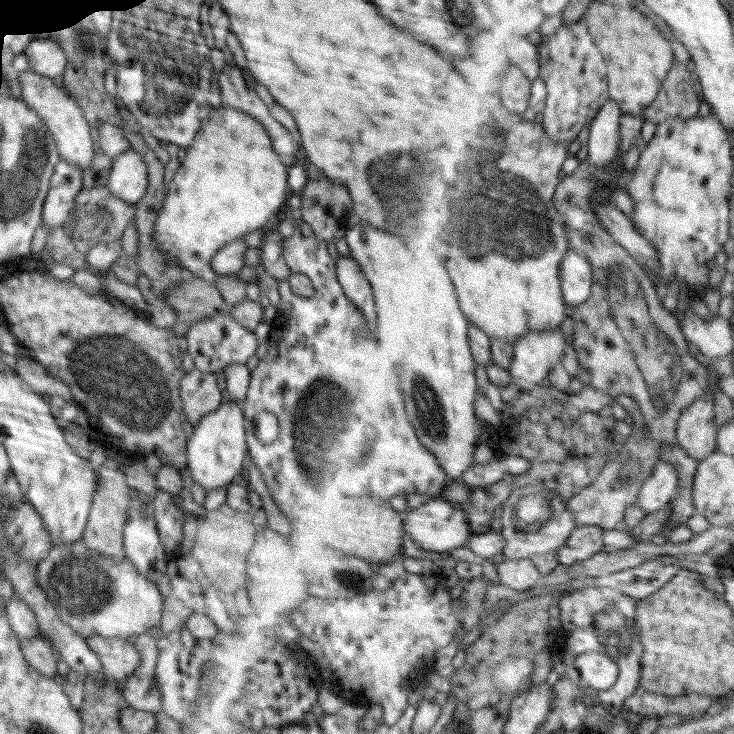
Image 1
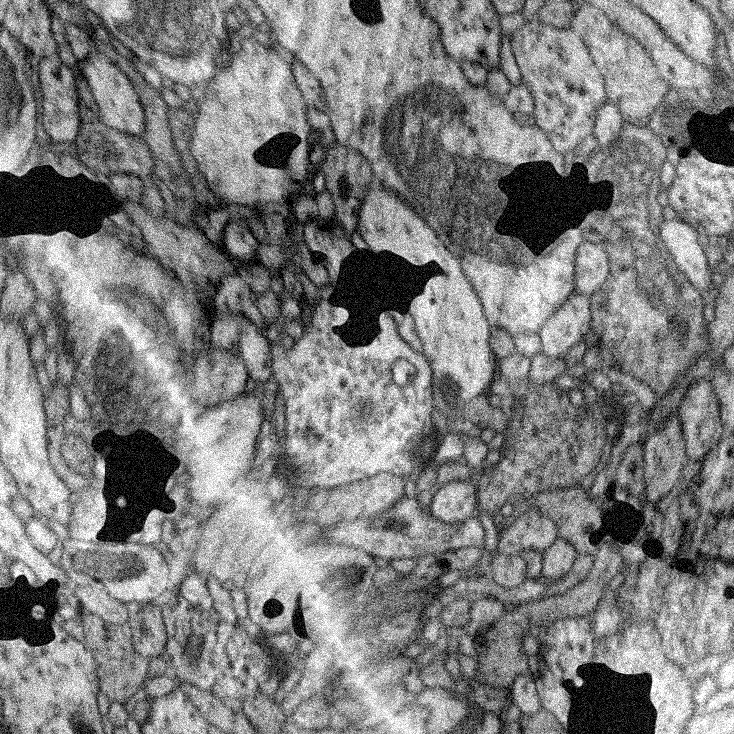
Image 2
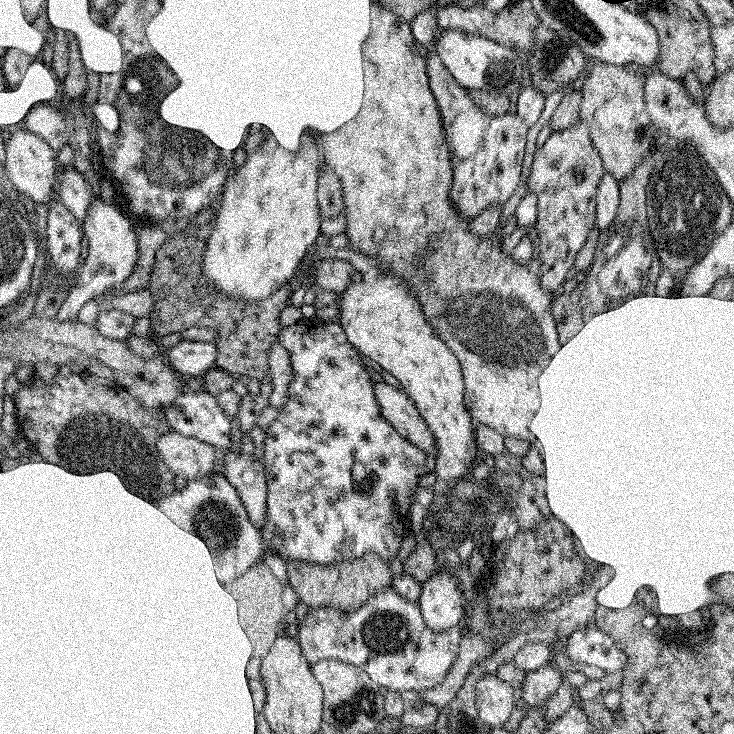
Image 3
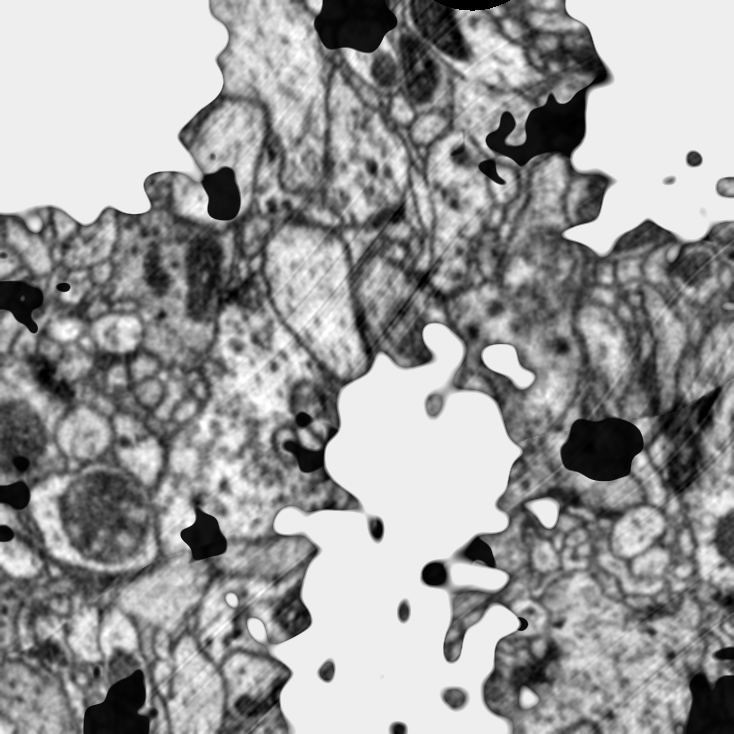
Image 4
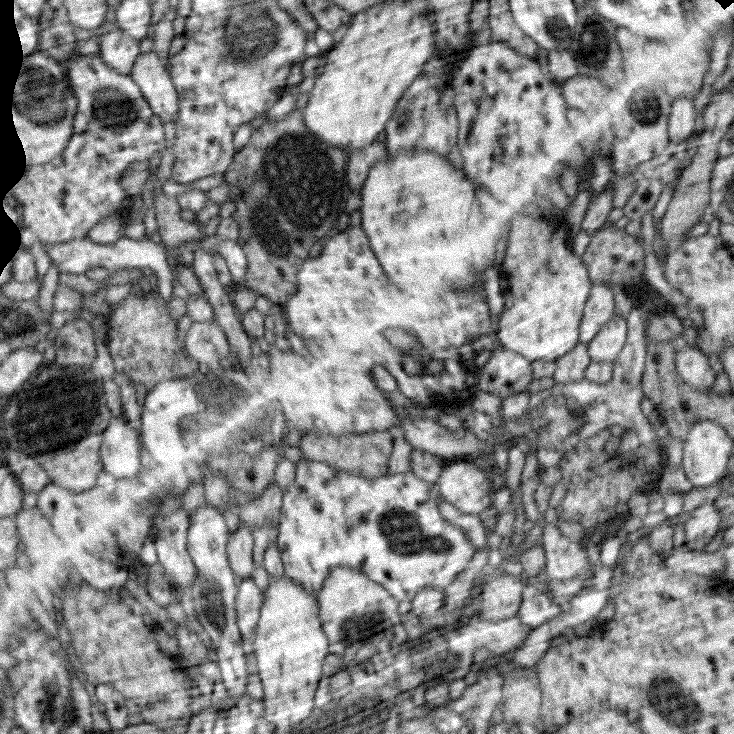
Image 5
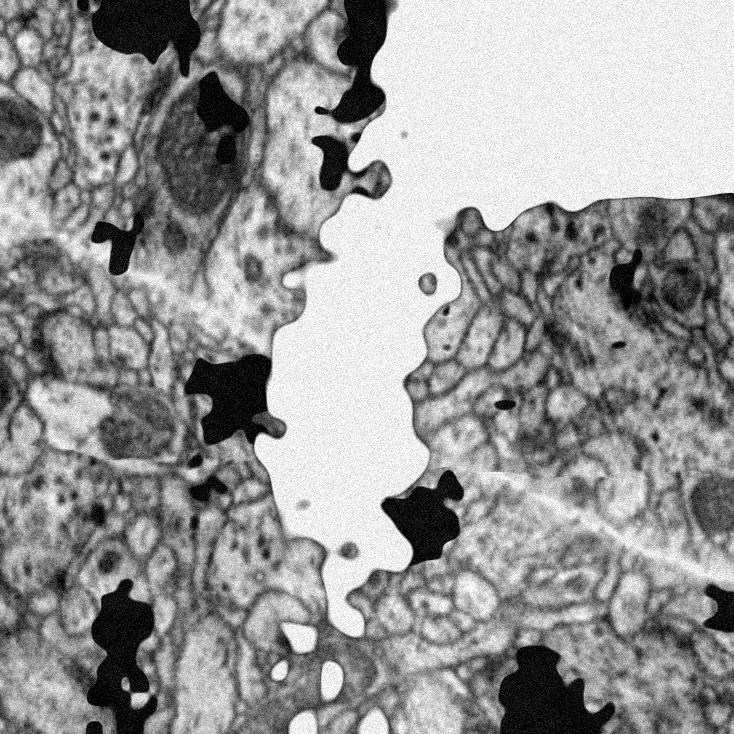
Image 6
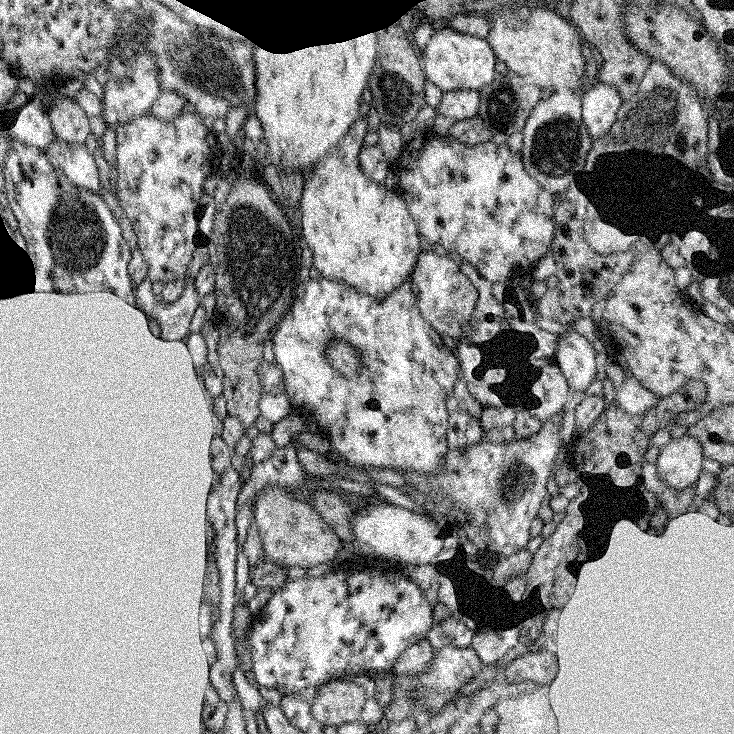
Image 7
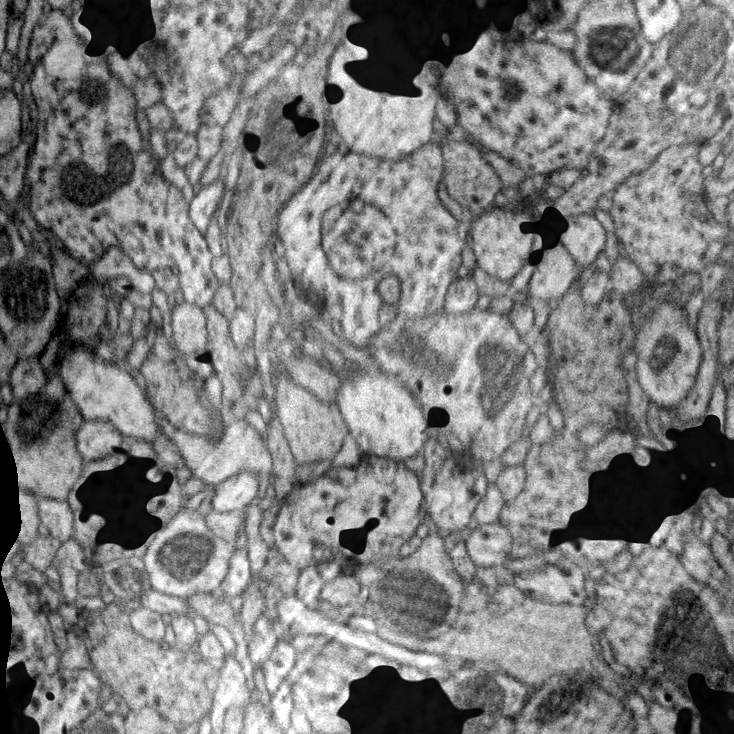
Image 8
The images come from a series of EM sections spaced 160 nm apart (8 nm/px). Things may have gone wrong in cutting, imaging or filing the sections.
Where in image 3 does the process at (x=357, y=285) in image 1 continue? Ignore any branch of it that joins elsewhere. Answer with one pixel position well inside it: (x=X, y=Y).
(x=399, y=410)

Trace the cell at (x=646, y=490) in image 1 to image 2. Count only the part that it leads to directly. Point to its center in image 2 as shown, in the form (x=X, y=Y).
(x=665, y=455)

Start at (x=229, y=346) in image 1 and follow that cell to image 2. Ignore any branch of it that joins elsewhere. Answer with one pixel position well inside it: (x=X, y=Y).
(x=237, y=295)

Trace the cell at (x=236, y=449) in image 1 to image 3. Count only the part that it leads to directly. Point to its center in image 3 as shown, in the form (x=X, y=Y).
(x=204, y=530)

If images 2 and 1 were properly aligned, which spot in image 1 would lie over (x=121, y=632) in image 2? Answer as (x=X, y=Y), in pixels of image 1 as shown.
(x=114, y=684)

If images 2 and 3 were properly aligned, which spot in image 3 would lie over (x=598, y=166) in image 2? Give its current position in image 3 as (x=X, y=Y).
(x=595, y=273)

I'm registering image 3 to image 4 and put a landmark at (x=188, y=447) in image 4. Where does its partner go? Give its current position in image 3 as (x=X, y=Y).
(x=274, y=456)

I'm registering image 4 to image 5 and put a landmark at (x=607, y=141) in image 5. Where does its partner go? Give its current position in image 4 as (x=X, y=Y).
(x=431, y=198)

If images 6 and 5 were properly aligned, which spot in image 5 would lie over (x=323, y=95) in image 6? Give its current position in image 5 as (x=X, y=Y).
(x=418, y=164)

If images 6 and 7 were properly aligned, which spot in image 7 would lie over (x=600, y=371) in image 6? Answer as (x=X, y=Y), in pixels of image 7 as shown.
(x=679, y=373)

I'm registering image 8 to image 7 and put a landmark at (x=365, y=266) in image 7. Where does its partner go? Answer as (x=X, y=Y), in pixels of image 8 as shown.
(x=389, y=144)

